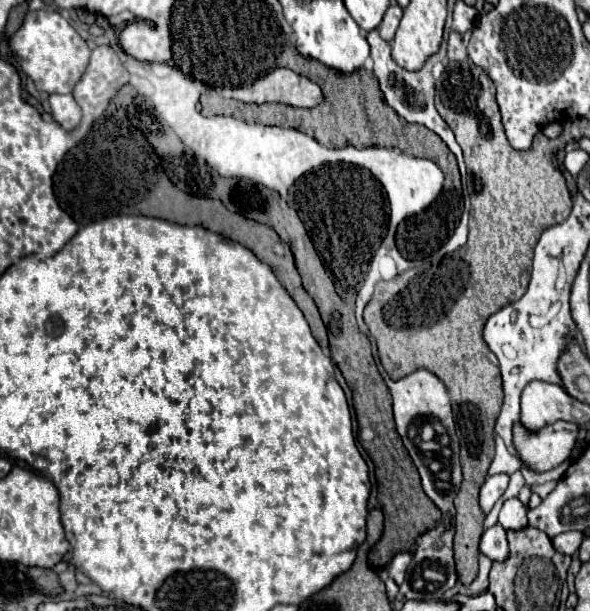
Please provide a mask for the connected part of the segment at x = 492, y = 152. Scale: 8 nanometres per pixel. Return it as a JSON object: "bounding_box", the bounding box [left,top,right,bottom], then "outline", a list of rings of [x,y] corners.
{"bounding_box":[365,61,571,585],"outline":[[[451,61],[441,79],[437,81],[437,95],[435,95],[435,107],[439,111],[439,115],[445,119],[445,123],[451,127],[451,131],[455,133],[455,141],[461,145],[463,149],[463,159],[465,159],[465,165],[467,165],[467,191],[469,191],[469,197],[471,197],[471,219],[469,219],[469,241],[465,245],[465,249],[457,249],[453,255],[445,257],[437,269],[433,271],[427,271],[427,267],[415,267],[415,269],[409,269],[401,275],[397,275],[395,281],[389,281],[389,283],[381,283],[377,289],[375,289],[375,295],[373,299],[367,303],[365,307],[365,323],[371,331],[371,335],[375,337],[375,343],[377,343],[377,349],[379,349],[379,359],[381,359],[381,365],[383,369],[389,373],[391,379],[403,379],[405,375],[411,375],[413,371],[417,369],[427,369],[431,371],[433,375],[437,375],[445,387],[449,389],[449,397],[453,401],[453,415],[455,415],[455,423],[457,423],[457,435],[459,435],[459,441],[461,441],[461,465],[463,465],[463,485],[461,485],[461,491],[457,493],[455,497],[455,509],[457,509],[457,517],[455,517],[455,569],[457,569],[457,575],[459,575],[459,581],[469,585],[475,577],[477,577],[477,557],[479,557],[479,539],[481,539],[481,533],[483,533],[483,519],[485,519],[485,513],[481,511],[479,507],[479,487],[483,485],[485,477],[487,477],[487,469],[493,461],[493,455],[495,455],[495,443],[493,443],[493,427],[495,427],[495,419],[501,411],[501,403],[503,403],[503,389],[501,389],[501,373],[499,373],[499,363],[497,363],[497,357],[491,353],[491,349],[487,347],[487,343],[483,341],[483,327],[487,323],[487,319],[497,313],[501,307],[513,303],[515,299],[523,297],[525,291],[527,291],[527,283],[529,283],[529,271],[531,271],[531,259],[533,259],[533,247],[537,243],[537,239],[541,237],[541,231],[545,231],[547,227],[551,225],[557,225],[561,221],[565,221],[569,217],[569,211],[571,211],[571,195],[567,191],[567,185],[565,185],[565,179],[559,171],[559,167],[555,165],[555,141],[545,137],[543,133],[537,133],[535,139],[533,139],[533,145],[531,145],[531,151],[517,151],[509,145],[507,137],[505,137],[505,131],[503,131],[503,123],[501,123],[501,115],[499,115],[499,105],[495,101],[495,87],[493,87],[493,81],[489,79],[489,75],[473,65],[471,61],[467,63],[455,63]]]}

